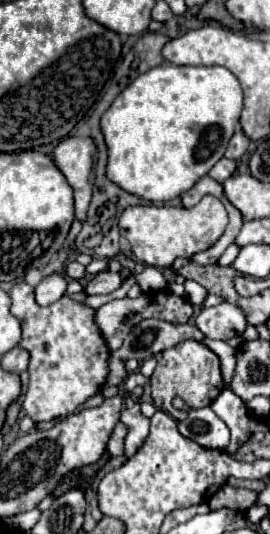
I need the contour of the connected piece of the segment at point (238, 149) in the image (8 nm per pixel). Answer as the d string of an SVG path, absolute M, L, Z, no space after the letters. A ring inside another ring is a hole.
M237 129L235 135L231 137L229 145L227 145L225 157L227 157L227 159L233 159L233 161L241 159L241 157L245 155L245 151L247 151L247 145L249 145L249 139L245 137L245 133L241 133L241 129Z

